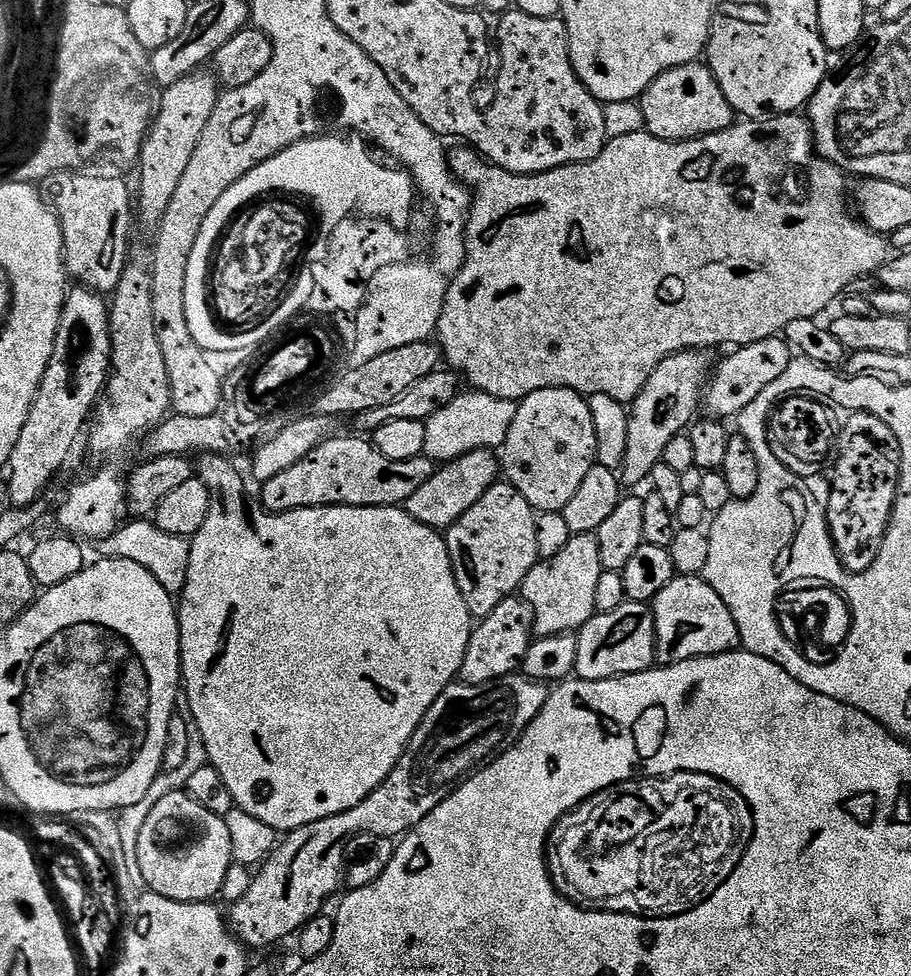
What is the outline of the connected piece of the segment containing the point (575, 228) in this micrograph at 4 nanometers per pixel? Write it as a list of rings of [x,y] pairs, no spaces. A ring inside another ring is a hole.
[[[800,114],[748,118],[721,132],[699,136],[697,140],[673,142],[654,138],[646,130],[614,136],[605,144],[598,158],[581,164],[568,164],[549,172],[536,172],[533,176],[519,176],[507,172],[505,168],[497,168],[479,152],[464,147],[448,152],[448,169],[472,193],[472,209],[464,235],[468,253],[460,273],[452,279],[452,285],[444,296],[438,343],[451,371],[465,381],[468,379],[475,391],[485,392],[499,400],[519,402],[538,390],[569,388],[585,398],[606,394],[619,404],[631,405],[642,386],[646,386],[650,374],[654,374],[654,370],[658,370],[658,366],[676,352],[687,352],[689,348],[716,350],[719,344],[743,346],[780,336],[784,328],[798,318],[811,320],[819,317],[819,312],[826,311],[836,299],[837,303],[845,295],[848,289],[844,288],[850,287],[867,272],[868,275],[875,274],[890,256],[885,237],[869,231],[867,225],[850,211],[850,184],[848,188],[844,181],[847,180],[846,173],[818,155],[811,127]],[[803,168],[804,177],[800,184],[804,189],[795,200],[784,193],[780,183]]]

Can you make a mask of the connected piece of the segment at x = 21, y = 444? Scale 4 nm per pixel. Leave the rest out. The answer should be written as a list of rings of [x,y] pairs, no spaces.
[[[76,286],[64,297],[64,309],[46,374],[30,406],[26,426],[22,426],[22,434],[18,434],[18,442],[14,442],[14,450],[8,459],[6,483],[8,499],[13,507],[31,507],[48,483],[59,474],[84,423],[86,428],[105,391],[112,367],[109,311],[109,301],[92,288]]]

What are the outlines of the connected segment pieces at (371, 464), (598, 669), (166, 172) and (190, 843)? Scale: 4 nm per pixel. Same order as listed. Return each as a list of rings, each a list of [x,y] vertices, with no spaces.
[[[360,434],[352,436],[333,435],[323,440],[318,447],[310,450],[302,462],[294,462],[290,470],[282,470],[282,474],[263,481],[258,497],[259,503],[269,514],[274,512],[289,512],[299,508],[390,508],[403,506],[433,474],[438,467],[437,461],[428,459],[427,455],[410,458],[408,461],[391,461],[384,457],[375,447],[371,439]]]
[[[626,602],[618,610],[601,612],[587,620],[576,636],[577,660],[575,675],[582,680],[613,680],[615,676],[629,676],[635,672],[647,672],[657,663],[656,658],[656,623],[652,609],[647,603]]]
[[[197,70],[193,74],[165,87],[160,100],[160,112],[156,116],[156,128],[141,143],[140,192],[138,188],[138,216],[152,226],[159,225],[167,212],[170,198],[178,188],[178,182],[189,166],[197,148],[198,138],[210,122],[210,116],[220,97],[220,84],[215,75]]]
[[[184,790],[167,794],[166,798],[154,806],[138,835],[136,850],[137,865],[142,870],[147,891],[183,904],[215,901],[222,890],[222,882],[226,882],[226,870],[230,870],[234,863],[225,817],[210,814],[206,806],[198,806],[198,802],[194,802]]]

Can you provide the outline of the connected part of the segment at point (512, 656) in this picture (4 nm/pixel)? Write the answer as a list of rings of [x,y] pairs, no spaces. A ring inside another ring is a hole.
[[[519,595],[506,597],[489,616],[483,617],[473,627],[459,679],[466,684],[490,684],[503,676],[513,675],[521,667],[521,661],[529,649],[529,645],[524,644],[520,628],[531,629],[533,624],[532,607]]]

